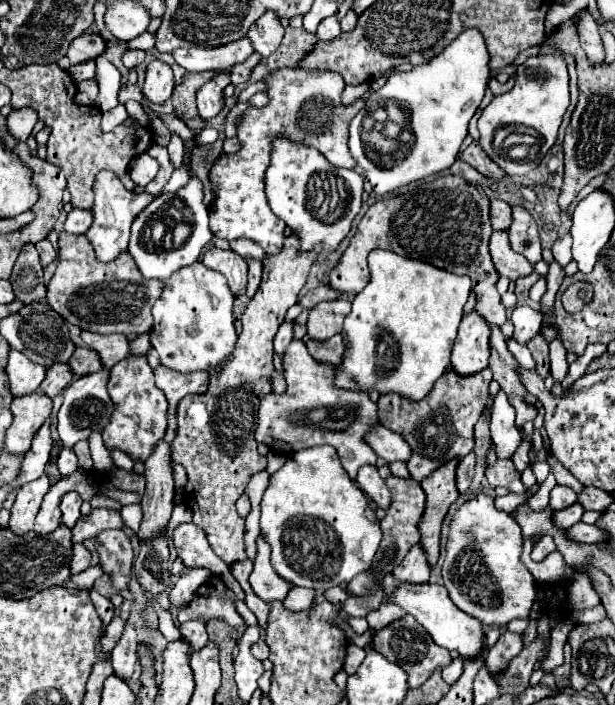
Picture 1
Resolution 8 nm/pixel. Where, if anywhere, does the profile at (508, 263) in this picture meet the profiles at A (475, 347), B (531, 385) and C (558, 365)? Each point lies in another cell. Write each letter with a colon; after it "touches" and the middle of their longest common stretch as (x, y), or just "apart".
A: apart
B: apart
C: apart

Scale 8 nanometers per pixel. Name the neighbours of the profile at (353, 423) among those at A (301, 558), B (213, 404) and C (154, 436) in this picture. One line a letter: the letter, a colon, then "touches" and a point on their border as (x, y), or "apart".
A: touches (336, 453)
B: touches (256, 416)
C: apart

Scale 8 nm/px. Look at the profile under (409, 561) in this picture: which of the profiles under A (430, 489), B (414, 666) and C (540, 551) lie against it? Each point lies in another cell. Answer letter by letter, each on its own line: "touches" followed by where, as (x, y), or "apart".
A: touches (425, 555)
B: apart
C: apart

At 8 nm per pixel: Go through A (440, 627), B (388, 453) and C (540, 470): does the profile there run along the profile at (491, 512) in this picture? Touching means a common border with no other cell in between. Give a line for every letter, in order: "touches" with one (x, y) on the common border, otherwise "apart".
A: touches (460, 608)
B: apart
C: apart

